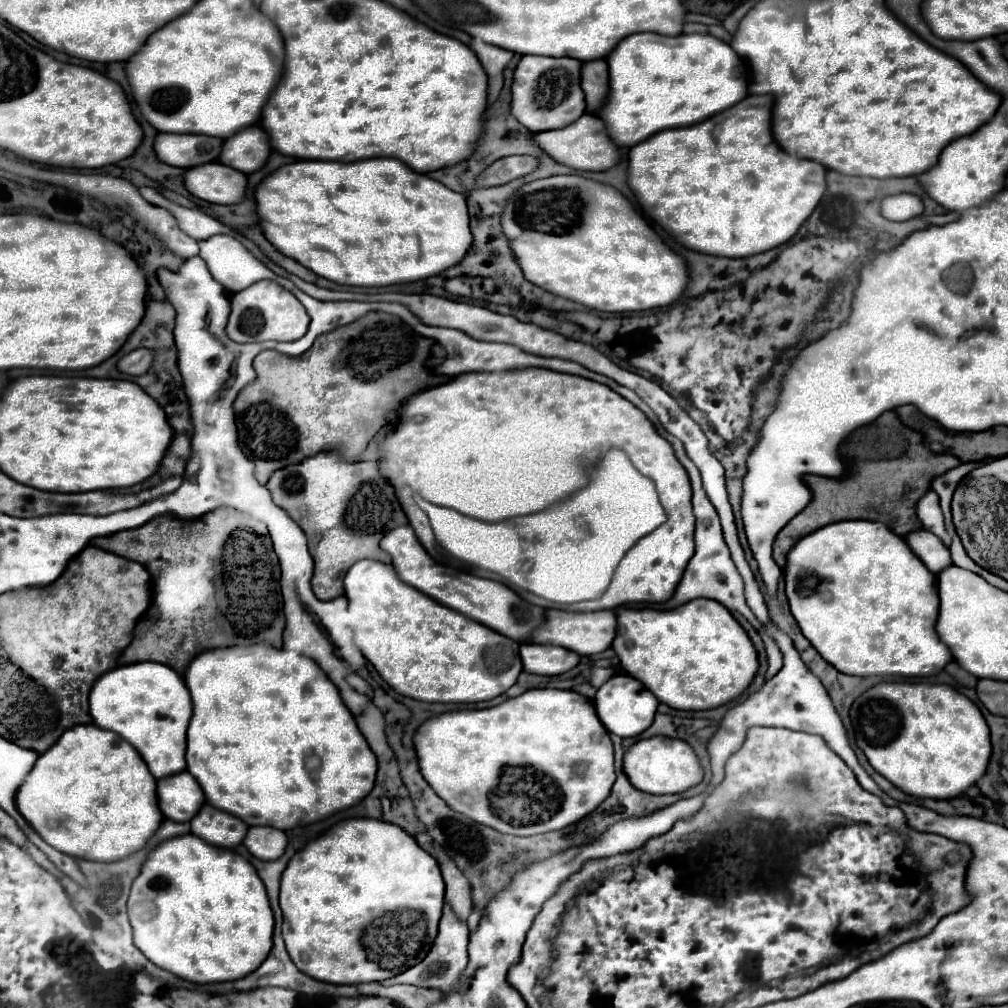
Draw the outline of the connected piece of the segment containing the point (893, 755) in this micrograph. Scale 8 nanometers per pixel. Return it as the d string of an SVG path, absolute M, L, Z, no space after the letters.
M878 683L862 693L850 709L856 743L868 757L870 765L890 783L916 797L950 799L972 787L984 773L992 753L990 731L980 709L956 693L950 685L930 683Z

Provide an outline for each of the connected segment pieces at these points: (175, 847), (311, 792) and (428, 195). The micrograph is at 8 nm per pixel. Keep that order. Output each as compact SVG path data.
M192 833L162 841L148 853L130 891L128 917L134 929L134 945L154 965L200 985L246 977L260 967L272 947L274 917L256 869L242 855L218 849Z
M266 643L258 645L246 645L246 647L222 647L222 649L208 649L200 653L192 663L188 665L184 673L186 687L192 695L192 705L194 705L194 715L190 719L187 729L187 749L186 749L186 768L194 775L194 779L202 785L202 791L206 795L206 801L210 805L234 813L246 825L270 825L276 829L292 829L296 825L306 825L314 823L322 817L328 817L336 811L348 809L362 801L370 789L374 787L374 777L376 777L376 757L366 745L366 739L362 733L358 733L358 725L354 725L354 715L346 709L338 687L326 677L326 673L320 669L320 665L304 655L288 653L286 649L276 649Z
M390 157L356 163L294 161L264 177L256 185L254 199L264 237L282 255L340 285L388 287L420 281L456 265L472 243L466 199Z

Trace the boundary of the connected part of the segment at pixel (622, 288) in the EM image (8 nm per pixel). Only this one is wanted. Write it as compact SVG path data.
M554 175L522 185L506 201L500 223L514 259L530 283L570 301L578 297L576 303L594 311L636 313L666 307L688 285L686 261L664 245L634 205L618 189L580 175Z

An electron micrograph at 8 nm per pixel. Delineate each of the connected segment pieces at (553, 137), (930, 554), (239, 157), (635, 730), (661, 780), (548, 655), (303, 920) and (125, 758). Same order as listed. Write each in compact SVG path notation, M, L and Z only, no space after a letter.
M584 113L578 121L574 121L574 125L566 125L566 129L542 131L542 133L532 135L532 139L556 163L578 169L578 171L606 171L614 167L620 159L620 149L610 141L604 123L596 115L590 115L590 113Z
M918 529L912 531L904 537L904 541L908 543L908 547L912 549L912 553L928 567L928 571L932 571L934 575L940 573L944 567L948 567L950 561L950 551L942 545L942 541L926 531L926 529Z
M252 125L250 129L242 129L242 133L234 133L234 137L224 139L218 161L248 175L266 163L270 151L266 131L260 125Z
M630 675L610 677L596 693L596 713L606 729L618 737L638 737L642 731L646 731L654 721L658 703L660 701L654 697L654 693L650 693L638 679Z
M650 737L640 739L628 747L624 753L624 773L630 777L630 783L644 793L654 795L668 795L668 793L682 793L702 781L702 767L692 751L692 747L682 739L670 737Z
M522 643L520 657L524 671L536 675L560 675L576 667L580 661L580 655L570 649L536 643Z
M368 817L346 819L344 823L334 825L322 837L310 841L304 849L296 851L296 855L290 859L288 867L284 869L282 881L280 881L280 909L284 913L282 935L284 935L284 943L286 943L290 959L302 973L306 973L318 981L336 983L336 985L384 981L384 979L390 979L406 969L414 967L418 961L422 961L428 955L428 951L434 943L434 937L438 933L438 921L442 917L442 903L444 903L444 881L442 881L442 875L440 875L440 869L438 869L438 863L434 861L434 857L430 857L430 853L426 853L410 837L410 833L406 833L404 829L398 829L398 825L390 825L386 821L374 821Z
M76 725L68 729L26 775L16 793L18 811L30 821L36 833L54 849L90 861L118 861L146 845L164 819L156 799L156 779L148 771L140 753L114 731L96 725Z

